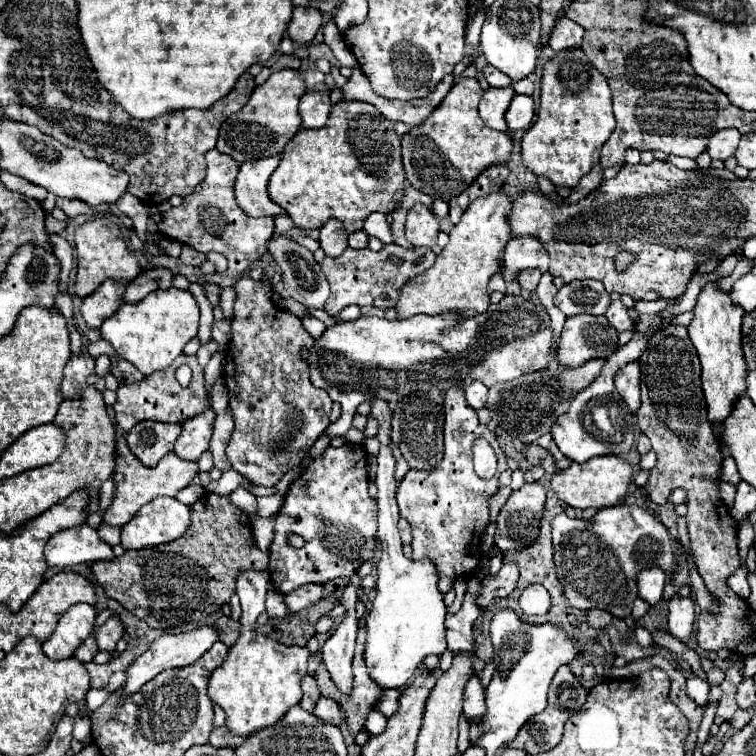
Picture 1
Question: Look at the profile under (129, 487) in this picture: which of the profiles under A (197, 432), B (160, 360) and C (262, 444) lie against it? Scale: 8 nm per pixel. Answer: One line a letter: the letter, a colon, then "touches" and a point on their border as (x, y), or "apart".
A: touches (184, 458)
B: apart
C: apart

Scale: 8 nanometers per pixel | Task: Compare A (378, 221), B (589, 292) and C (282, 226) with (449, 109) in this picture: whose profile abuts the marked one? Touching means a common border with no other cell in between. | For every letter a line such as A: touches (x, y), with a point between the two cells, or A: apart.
A: apart
B: apart
C: apart

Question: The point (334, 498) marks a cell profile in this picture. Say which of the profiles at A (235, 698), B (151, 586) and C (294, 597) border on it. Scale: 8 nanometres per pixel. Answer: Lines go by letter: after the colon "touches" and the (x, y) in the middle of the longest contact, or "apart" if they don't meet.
A: touches (269, 578)
B: touches (267, 562)
C: touches (303, 585)

